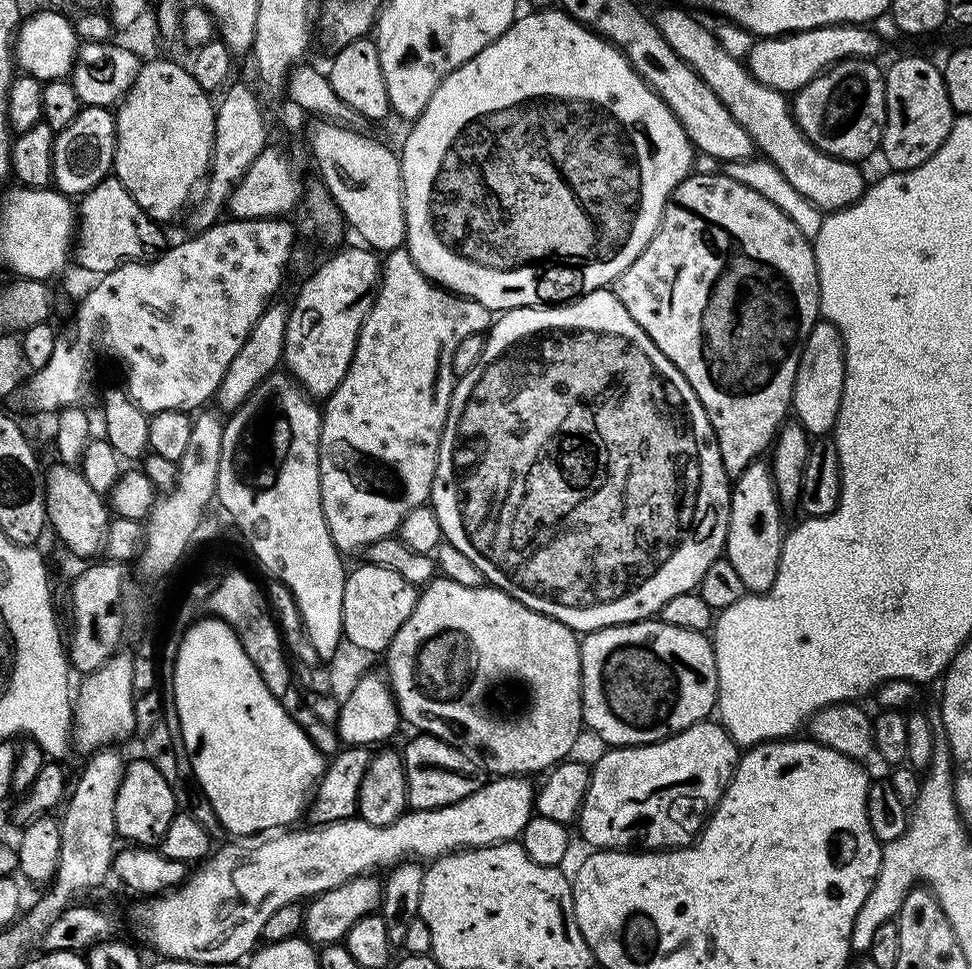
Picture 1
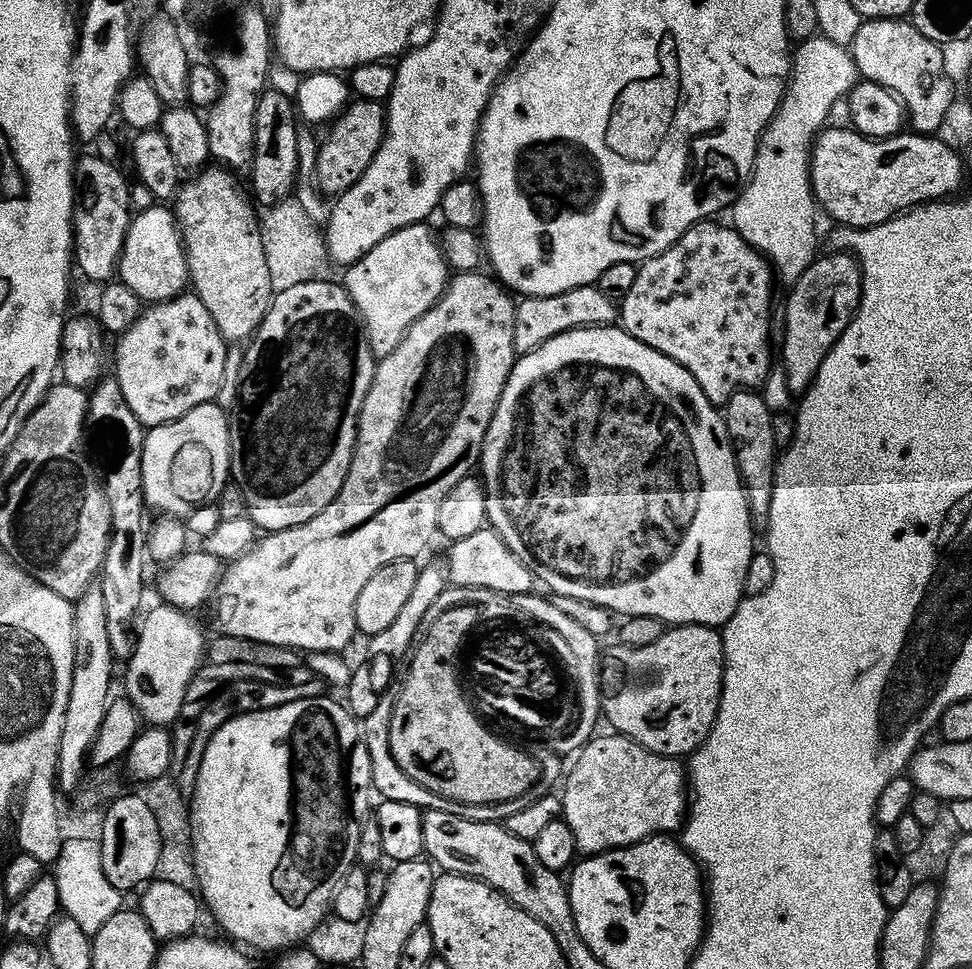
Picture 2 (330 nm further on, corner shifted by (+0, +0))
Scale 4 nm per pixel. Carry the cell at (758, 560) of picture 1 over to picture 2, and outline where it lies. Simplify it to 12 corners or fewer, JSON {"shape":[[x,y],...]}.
{"shape":[[761,393],[722,406],[748,509],[767,521],[778,447]]}

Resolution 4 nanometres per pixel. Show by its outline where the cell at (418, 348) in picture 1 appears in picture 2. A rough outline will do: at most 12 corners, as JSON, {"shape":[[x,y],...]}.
{"shape":[[457,272],[379,357],[342,490],[261,535],[219,631],[340,654],[437,539],[517,357]]}

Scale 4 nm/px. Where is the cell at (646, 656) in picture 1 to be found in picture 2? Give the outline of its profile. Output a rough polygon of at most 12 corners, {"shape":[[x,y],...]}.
{"shape":[[678,624],[600,658],[619,735],[684,758],[724,684],[715,627]]}

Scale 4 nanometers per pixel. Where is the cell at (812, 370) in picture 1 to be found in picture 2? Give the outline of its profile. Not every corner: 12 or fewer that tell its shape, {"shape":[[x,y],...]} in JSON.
{"shape":[[817,255],[788,288],[782,367],[792,394],[860,305],[860,262]]}

